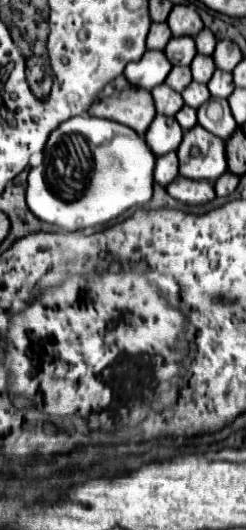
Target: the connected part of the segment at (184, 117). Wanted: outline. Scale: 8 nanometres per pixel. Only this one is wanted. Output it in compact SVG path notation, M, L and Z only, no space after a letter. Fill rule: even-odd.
M182 106L182 110L176 114L176 120L182 126L182 130L190 130L192 126L198 124L198 120L196 120L196 108Z

